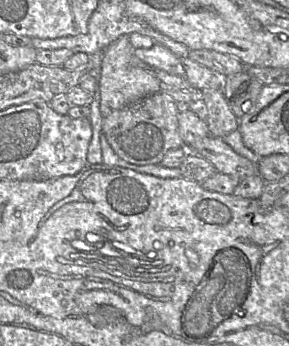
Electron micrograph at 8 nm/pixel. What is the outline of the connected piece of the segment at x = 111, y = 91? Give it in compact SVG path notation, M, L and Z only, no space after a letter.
M122 35L107 46L102 53L98 87L100 92L100 112L103 118L113 111L157 93L163 88L162 83L152 70L142 69L132 64L134 50L135 48L129 40L129 35Z

